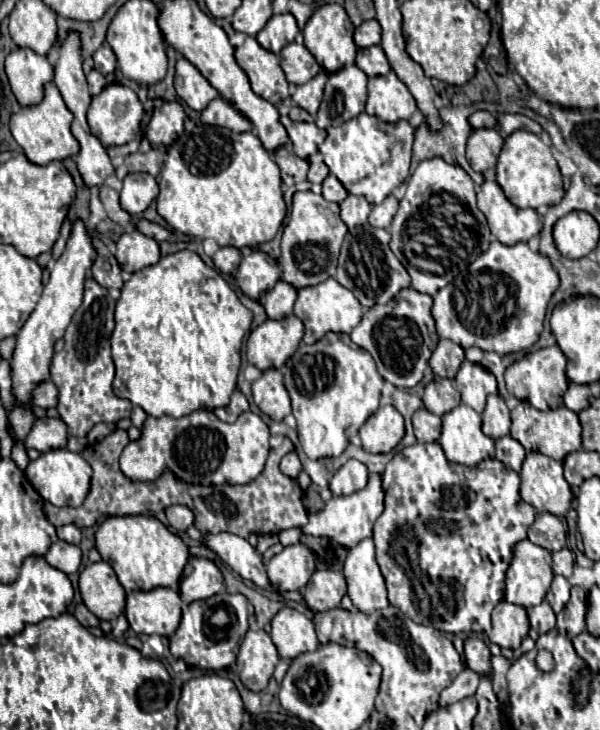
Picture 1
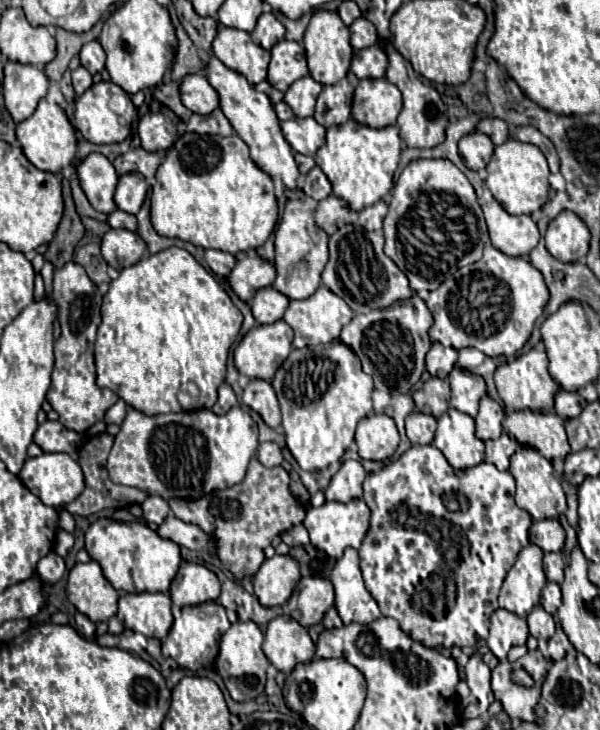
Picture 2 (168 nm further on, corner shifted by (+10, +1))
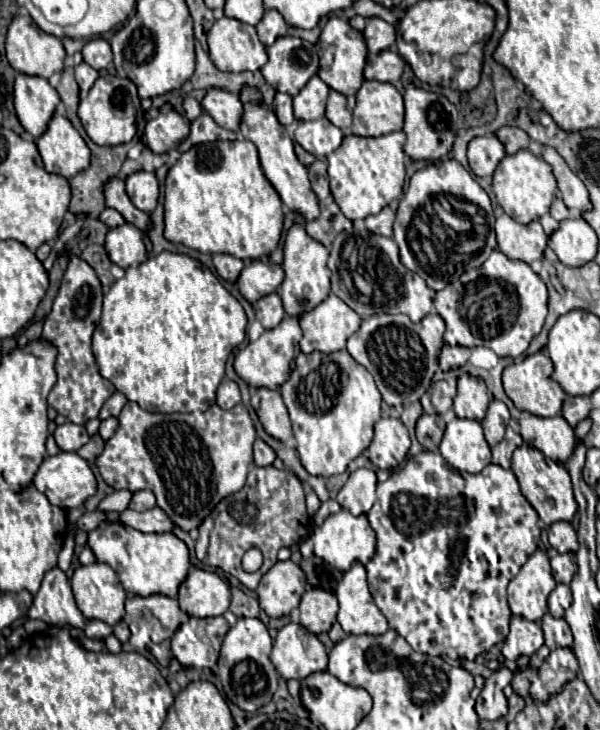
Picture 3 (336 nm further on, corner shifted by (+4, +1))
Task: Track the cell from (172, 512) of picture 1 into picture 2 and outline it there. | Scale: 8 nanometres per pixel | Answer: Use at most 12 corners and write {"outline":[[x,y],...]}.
{"outline":[[148,496],[140,504],[142,516],[154,526],[170,512],[160,496]]}

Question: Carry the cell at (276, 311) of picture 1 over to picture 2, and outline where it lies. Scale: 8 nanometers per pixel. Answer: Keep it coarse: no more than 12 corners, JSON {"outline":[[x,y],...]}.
{"outline":[[272,286],[254,294],[250,308],[258,324],[284,316],[290,300]]}

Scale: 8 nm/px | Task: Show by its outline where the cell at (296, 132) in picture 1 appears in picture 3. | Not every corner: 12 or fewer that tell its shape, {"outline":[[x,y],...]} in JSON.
{"outline":[[326,118],[298,122],[294,140],[314,156],[342,142]]}

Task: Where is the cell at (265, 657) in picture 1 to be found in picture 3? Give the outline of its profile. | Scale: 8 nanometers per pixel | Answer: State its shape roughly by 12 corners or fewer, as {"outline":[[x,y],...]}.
{"outline":[[258,618],[224,638],[218,678],[246,712],[272,700],[272,638]]}

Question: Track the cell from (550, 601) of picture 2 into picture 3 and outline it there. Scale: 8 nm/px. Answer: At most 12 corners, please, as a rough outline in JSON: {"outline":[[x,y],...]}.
{"outline":[[558,584],[548,596],[548,608],[560,618],[570,604],[572,594],[566,584]]}

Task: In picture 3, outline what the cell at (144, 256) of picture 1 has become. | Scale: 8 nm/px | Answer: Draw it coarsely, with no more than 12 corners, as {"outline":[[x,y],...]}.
{"outline":[[132,224],[106,234],[106,252],[120,268],[148,258],[144,232]]}

